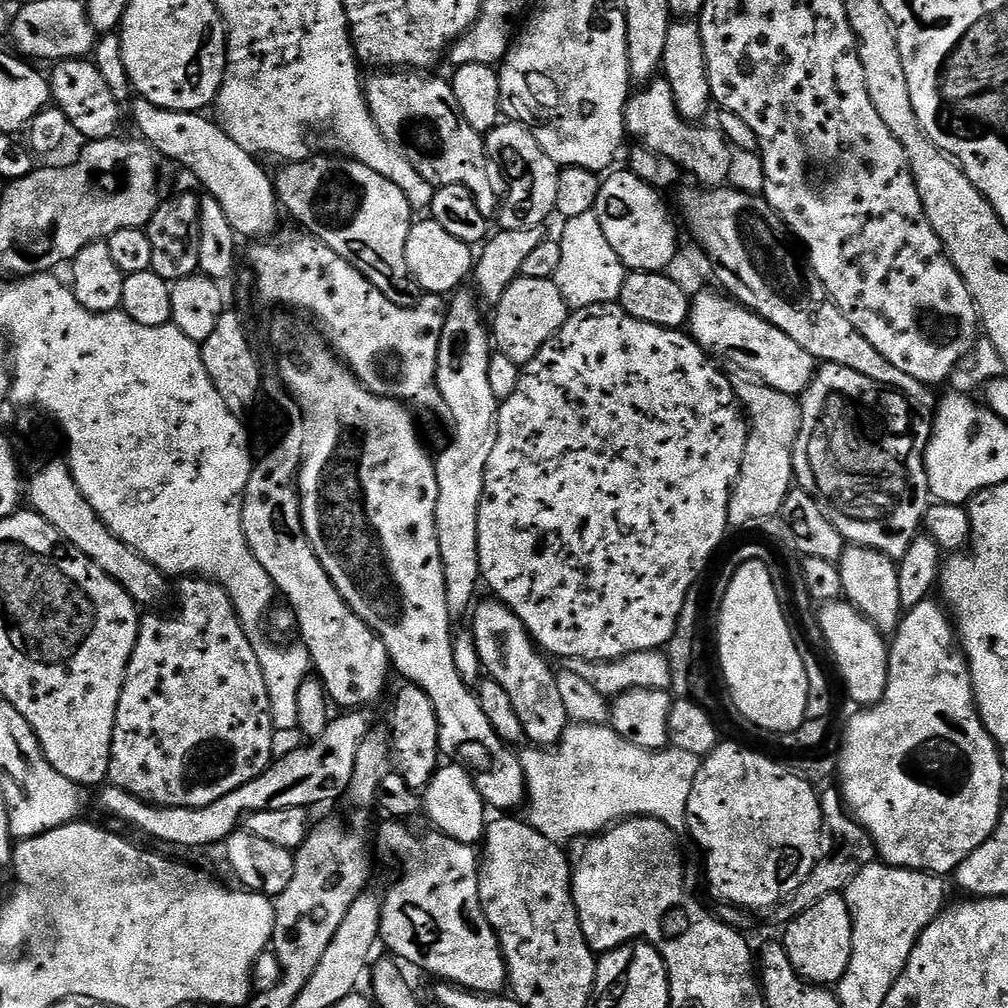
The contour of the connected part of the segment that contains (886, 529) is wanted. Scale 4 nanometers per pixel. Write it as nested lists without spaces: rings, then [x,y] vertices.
[[[837,364],[819,365],[818,371],[813,376],[808,389],[802,393],[798,400],[800,406],[800,433],[796,439],[796,445],[792,451],[792,471],[794,480],[806,494],[818,504],[818,508],[829,519],[829,522],[837,528],[838,534],[852,546],[857,548],[869,548],[889,556],[892,560],[899,562],[910,550],[910,542],[921,531],[924,522],[924,513],[928,511],[930,493],[928,490],[928,475],[924,469],[924,445],[926,443],[925,433],[920,433],[916,425],[917,417],[911,404],[905,400],[900,392],[893,392],[891,388],[881,388],[878,382],[858,374],[858,370],[846,370],[846,366]]]

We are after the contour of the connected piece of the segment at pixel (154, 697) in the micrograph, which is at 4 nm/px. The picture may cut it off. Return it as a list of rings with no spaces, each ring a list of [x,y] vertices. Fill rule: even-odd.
[[[184,578],[179,581],[179,584],[180,613],[178,613],[177,616],[156,616],[160,614],[148,614],[148,616],[145,615],[143,619],[141,619],[136,645],[134,646],[132,657],[128,663],[128,669],[126,670],[122,694],[118,698],[118,710],[116,711],[116,721],[114,722],[114,738],[112,739],[112,761],[110,762],[110,770],[108,771],[108,780],[111,781],[115,787],[126,790],[130,794],[137,796],[138,799],[144,800],[147,804],[155,804],[157,808],[201,808],[202,806],[210,806],[210,802],[218,802],[218,798],[230,794],[230,790],[238,790],[238,786],[246,786],[246,782],[258,778],[274,759],[274,753],[272,753],[272,736],[274,737],[274,729],[272,727],[272,711],[270,710],[270,694],[266,690],[266,678],[262,678],[262,666],[258,666],[258,654],[254,654],[254,646],[250,642],[246,630],[241,626],[240,619],[236,617],[236,607],[230,598],[230,594],[224,592],[222,585],[203,578]]]

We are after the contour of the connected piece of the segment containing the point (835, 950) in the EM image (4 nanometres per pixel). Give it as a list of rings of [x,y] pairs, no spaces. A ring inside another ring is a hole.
[[[837,894],[827,896],[810,906],[793,920],[787,921],[782,943],[794,970],[810,984],[835,986],[850,966],[852,953],[852,915],[847,899]]]

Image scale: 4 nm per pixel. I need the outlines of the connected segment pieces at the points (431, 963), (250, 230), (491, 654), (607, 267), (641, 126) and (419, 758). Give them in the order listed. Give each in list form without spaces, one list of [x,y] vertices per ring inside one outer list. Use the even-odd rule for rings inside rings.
[[[386,822],[380,828],[380,844],[392,856],[400,859],[400,864],[408,873],[385,894],[379,905],[380,940],[405,965],[413,964],[424,972],[429,972],[440,982],[455,984],[470,992],[500,994],[508,984],[508,963],[500,951],[500,940],[490,926],[480,901],[481,857],[477,849],[463,844],[441,831],[432,830],[429,836],[415,836],[404,822]]]
[[[133,99],[132,118],[141,137],[147,140],[165,161],[177,160],[200,179],[203,191],[222,206],[226,219],[237,237],[268,238],[276,228],[278,197],[273,177],[259,164],[261,161],[225,133],[215,119],[207,120],[200,112],[171,112],[154,106],[154,102]]]
[[[488,598],[485,604],[479,604],[475,605],[471,613],[470,627],[485,673],[496,680],[498,686],[506,686],[506,694],[510,694],[510,702],[514,702],[514,710],[522,721],[525,737],[529,741],[533,740],[533,745],[559,745],[570,721],[566,706],[562,706],[562,698],[558,694],[554,668],[543,660],[545,657],[541,649],[529,636],[524,623],[505,604],[492,598]]]
[[[595,211],[564,220],[562,226],[564,233],[559,233],[558,236],[562,246],[562,259],[554,279],[569,309],[589,308],[619,301],[626,269],[618,254],[614,254],[614,246],[606,242],[606,234],[602,234],[602,226]]]
[[[653,79],[639,90],[633,91],[624,108],[624,126],[629,137],[632,136],[643,147],[662,154],[676,164],[677,169],[697,176],[704,186],[720,186],[730,174],[733,149],[726,139],[725,133],[716,128],[703,128],[700,122],[684,119],[674,102],[674,94],[667,80]],[[640,91],[640,92],[636,92]]]
[[[405,683],[404,689],[396,696],[392,704],[392,728],[390,727],[390,748],[394,753],[394,760],[398,765],[398,771],[406,786],[413,790],[423,790],[431,782],[438,765],[442,760],[440,743],[438,742],[438,718],[434,714],[434,702],[423,692],[417,684]]]

